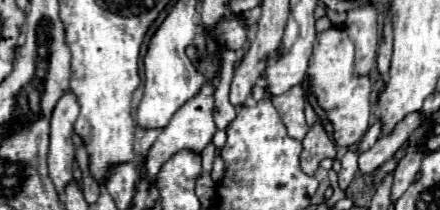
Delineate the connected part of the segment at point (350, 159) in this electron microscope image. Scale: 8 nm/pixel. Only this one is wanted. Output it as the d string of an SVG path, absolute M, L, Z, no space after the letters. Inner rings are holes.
M347 151L345 155L343 155L343 159L341 159L341 171L339 171L339 189L345 193L347 191L347 187L349 187L349 183L351 183L351 179L353 179L353 175L355 175L355 171L359 169L357 167L357 153L355 151Z

